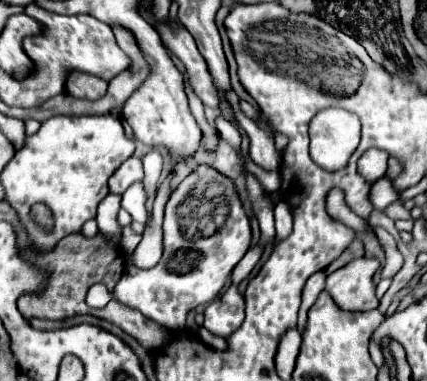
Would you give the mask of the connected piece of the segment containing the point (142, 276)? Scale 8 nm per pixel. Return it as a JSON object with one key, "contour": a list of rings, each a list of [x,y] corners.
{"contour":[[[197,165],[165,205],[161,261],[151,269],[131,269],[131,275],[121,275],[113,289],[113,297],[141,311],[155,323],[181,331],[187,311],[219,295],[225,279],[243,259],[249,245],[249,219],[233,183],[219,171]]]}

